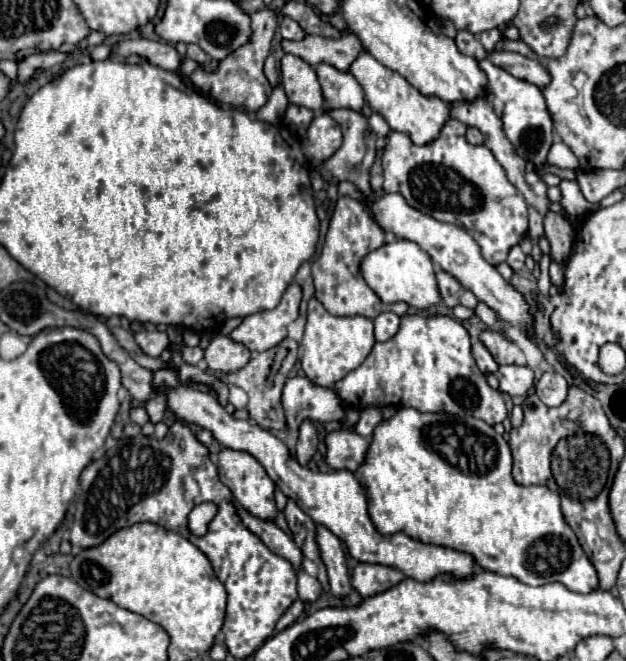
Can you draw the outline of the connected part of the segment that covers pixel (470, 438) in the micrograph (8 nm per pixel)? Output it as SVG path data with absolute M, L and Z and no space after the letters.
M398 408L398 412L390 418L384 420L382 424L376 426L374 430L374 440L370 444L366 462L356 470L356 478L360 480L360 484L366 488L366 496L368 496L368 510L370 510L370 518L374 522L374 526L382 532L382 534L396 534L396 532L404 532L406 536L420 540L424 544L434 544L434 546L444 546L444 548L452 548L456 552L466 552L474 558L474 562L490 572L502 574L502 576L514 576L524 584L530 586L542 586L542 584L550 584L550 582L560 582L564 584L568 590L572 592L592 592L598 588L598 574L596 568L592 566L592 562L588 560L588 556L584 554L576 534L572 532L572 528L566 524L562 512L560 512L560 500L558 494L546 486L520 486L514 482L512 478L512 454L508 448L508 442L484 420L478 418L460 418L460 416L450 416L450 414L424 414L418 412L414 408Z

